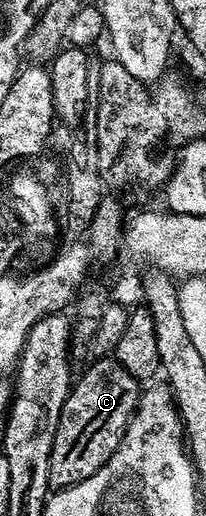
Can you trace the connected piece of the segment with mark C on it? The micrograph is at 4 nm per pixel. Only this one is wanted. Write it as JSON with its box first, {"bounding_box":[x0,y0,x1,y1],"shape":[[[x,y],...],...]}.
{"bounding_box":[48,357,140,488],"shape":[[[114,357],[96,358],[91,364],[92,367],[80,379],[78,376],[74,380],[61,409],[53,449],[49,453],[48,488],[71,487],[93,477],[93,473],[97,473],[117,449],[131,414],[139,404],[140,380],[129,374]]]}

